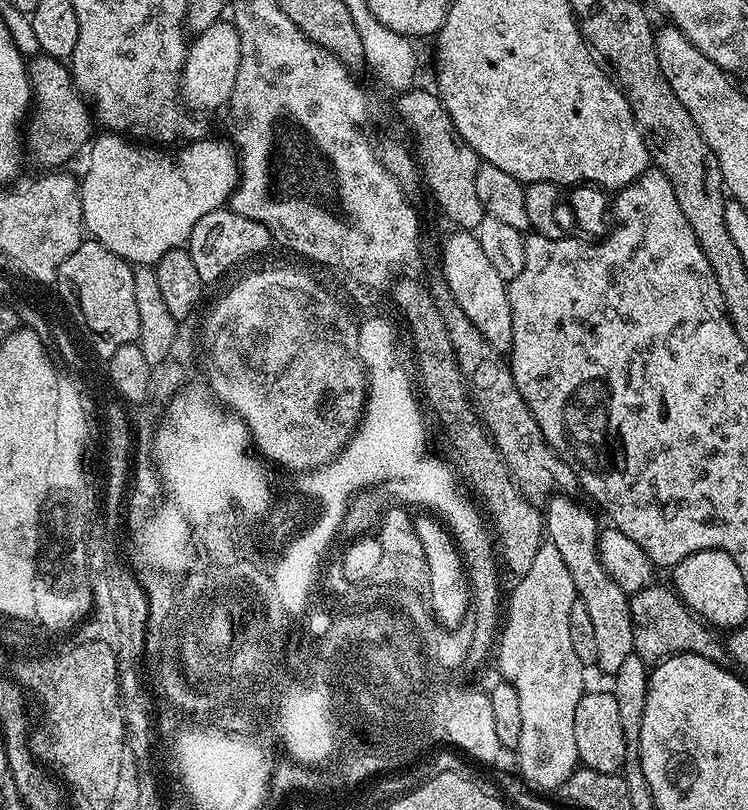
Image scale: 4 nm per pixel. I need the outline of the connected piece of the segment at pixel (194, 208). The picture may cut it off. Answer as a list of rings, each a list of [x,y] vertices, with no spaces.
[[[120,134],[100,135],[104,136],[97,135],[91,141],[92,153],[88,156],[84,177],[81,175],[78,180],[84,226],[91,239],[133,266],[154,266],[162,254],[185,247],[198,218],[210,214],[215,208],[225,207],[231,201],[232,192],[240,180],[236,150],[227,139],[193,140],[172,151],[145,146]]]

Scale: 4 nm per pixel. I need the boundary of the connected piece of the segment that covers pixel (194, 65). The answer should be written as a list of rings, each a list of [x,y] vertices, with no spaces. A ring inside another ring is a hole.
[[[221,18],[214,26],[206,26],[206,30],[195,33],[188,45],[186,62],[180,75],[183,103],[200,114],[204,114],[207,108],[223,109],[232,96],[234,82],[238,78],[239,61],[240,39],[235,24]]]

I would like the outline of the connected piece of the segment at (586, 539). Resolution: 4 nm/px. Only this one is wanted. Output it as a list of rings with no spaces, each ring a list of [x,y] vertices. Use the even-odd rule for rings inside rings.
[[[557,494],[547,501],[543,509],[544,530],[547,539],[562,554],[570,578],[574,578],[574,590],[577,597],[586,602],[586,611],[594,626],[598,658],[597,669],[615,674],[618,666],[634,654],[634,626],[630,614],[630,596],[623,592],[614,578],[603,568],[599,558],[599,538],[601,525],[596,525],[597,513],[587,503],[579,504],[579,499]],[[592,512],[593,513],[592,513]],[[596,515],[596,516],[595,516]]]

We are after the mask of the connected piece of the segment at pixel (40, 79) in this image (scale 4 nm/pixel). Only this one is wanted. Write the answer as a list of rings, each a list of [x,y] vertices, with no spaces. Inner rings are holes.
[[[37,55],[28,64],[28,76],[32,79],[34,107],[26,128],[26,152],[38,163],[45,164],[45,169],[56,170],[64,166],[84,143],[84,147],[89,143],[93,135],[94,116],[84,97],[76,91],[67,63],[55,60],[52,56]]]

